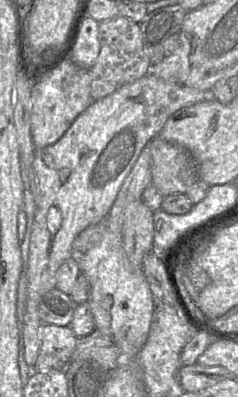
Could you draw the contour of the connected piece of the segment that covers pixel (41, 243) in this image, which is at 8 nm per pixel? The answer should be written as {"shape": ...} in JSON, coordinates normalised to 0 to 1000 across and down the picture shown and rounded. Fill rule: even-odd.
{"shape":[[[622,184],[563,207],[508,217],[471,237],[391,254],[239,358],[176,375],[147,375],[134,426],[164,479],[160,511],[130,582],[118,655],[71,728],[71,804],[97,861],[101,907],[122,924],[143,924],[168,882],[164,829],[176,811],[160,791],[164,758],[189,736],[231,723],[252,670],[307,645],[303,615],[324,592],[441,552],[601,373],[664,345],[718,290],[756,275],[895,252],[912,249],[887,227],[845,229]]]}

